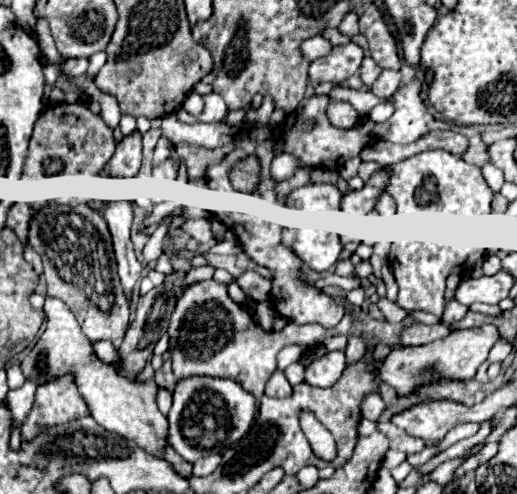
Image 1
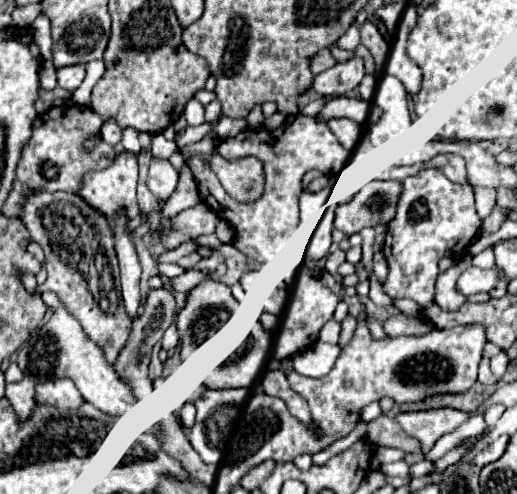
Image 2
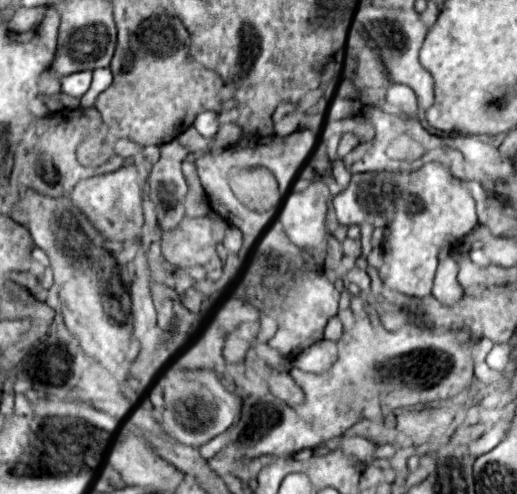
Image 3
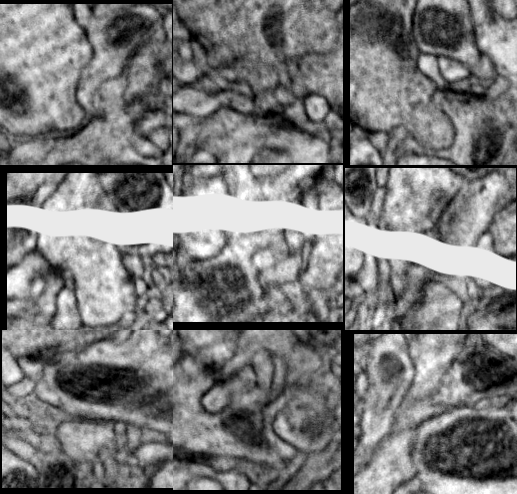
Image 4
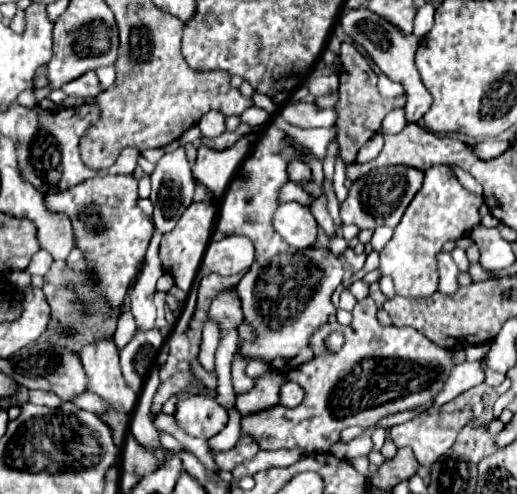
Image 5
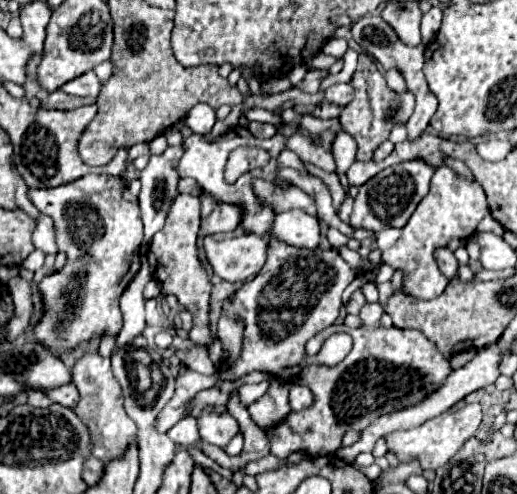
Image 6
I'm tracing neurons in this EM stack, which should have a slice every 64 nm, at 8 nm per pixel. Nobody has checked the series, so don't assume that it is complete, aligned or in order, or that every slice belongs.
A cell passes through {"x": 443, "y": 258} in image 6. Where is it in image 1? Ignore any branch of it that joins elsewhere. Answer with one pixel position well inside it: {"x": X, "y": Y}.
{"x": 455, "y": 313}

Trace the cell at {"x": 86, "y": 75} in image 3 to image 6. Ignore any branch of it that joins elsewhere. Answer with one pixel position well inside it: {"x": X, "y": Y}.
{"x": 87, "y": 85}

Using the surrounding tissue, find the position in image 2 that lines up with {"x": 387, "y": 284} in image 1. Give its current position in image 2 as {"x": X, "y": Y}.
{"x": 381, "y": 275}

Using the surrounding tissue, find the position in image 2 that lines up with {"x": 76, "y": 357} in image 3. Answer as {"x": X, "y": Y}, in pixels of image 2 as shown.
{"x": 66, "y": 349}

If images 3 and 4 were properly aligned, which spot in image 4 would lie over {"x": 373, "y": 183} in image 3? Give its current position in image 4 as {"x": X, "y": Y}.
{"x": 143, "y": 181}

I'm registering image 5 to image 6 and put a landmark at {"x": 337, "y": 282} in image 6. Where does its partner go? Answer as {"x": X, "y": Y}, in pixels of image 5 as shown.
{"x": 332, "y": 280}

